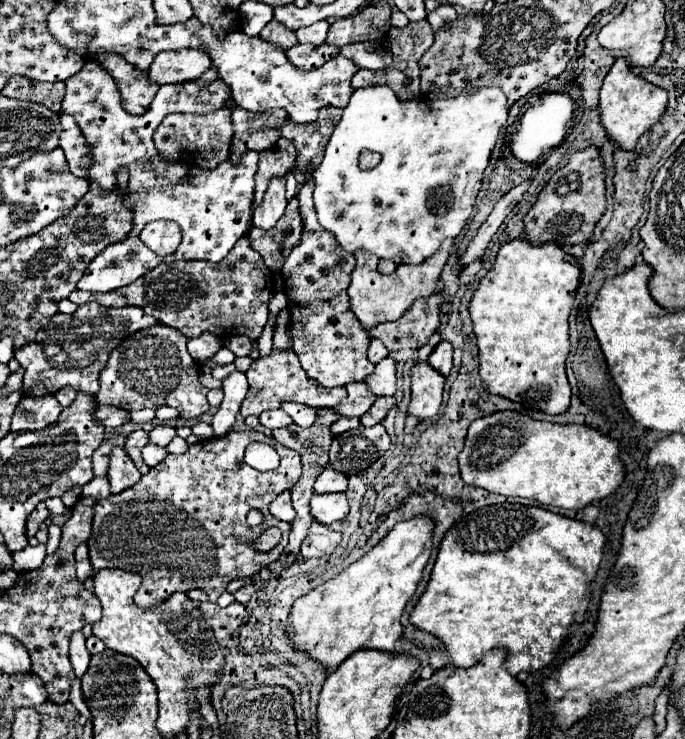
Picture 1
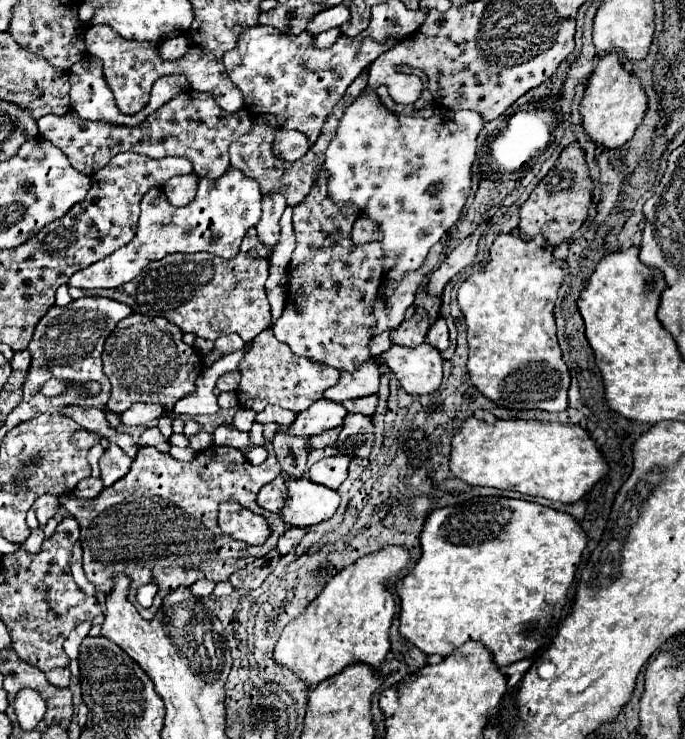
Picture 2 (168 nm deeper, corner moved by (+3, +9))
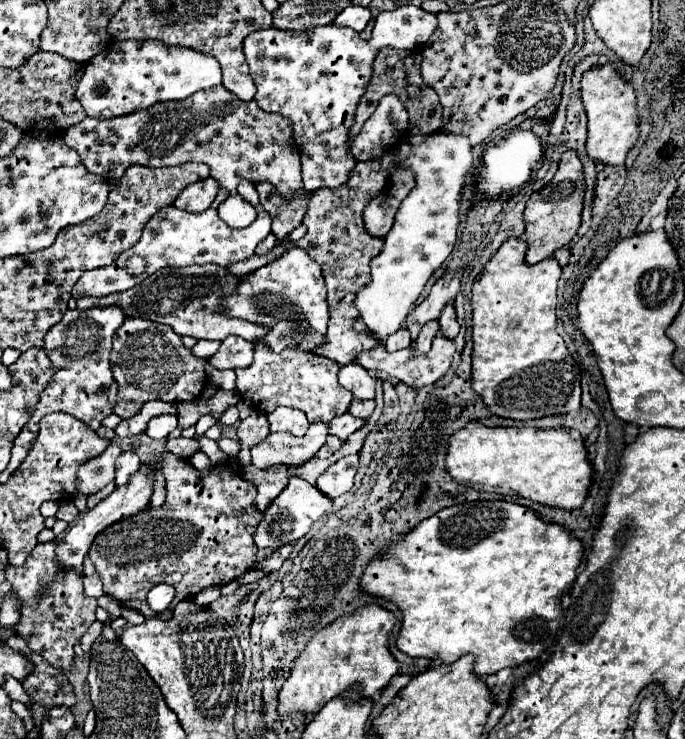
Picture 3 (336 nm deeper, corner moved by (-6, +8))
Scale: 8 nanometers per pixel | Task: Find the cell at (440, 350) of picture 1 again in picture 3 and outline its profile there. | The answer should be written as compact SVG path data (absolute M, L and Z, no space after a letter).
M448 304L448 306L444 308L442 316L438 318L438 324L440 324L440 332L442 332L442 336L446 336L446 338L450 338L450 340L456 338L460 326L458 326L456 312L454 312L454 306L452 306L452 304Z

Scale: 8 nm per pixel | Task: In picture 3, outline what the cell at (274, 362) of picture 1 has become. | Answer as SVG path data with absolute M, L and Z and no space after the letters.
M260 342L254 348L252 364L235 370L236 390L260 412L268 414L278 406L292 406L306 412L310 422L330 422L334 416L344 414L352 402L352 394L338 382L338 370L340 366L330 358L300 352L298 348L286 348L280 354L274 354L264 342Z

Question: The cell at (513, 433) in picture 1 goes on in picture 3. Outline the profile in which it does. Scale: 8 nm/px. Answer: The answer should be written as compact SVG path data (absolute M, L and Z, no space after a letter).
M468 422L452 434L446 468L454 480L474 490L524 496L564 510L584 504L594 478L594 466L588 460L584 440L568 428L488 428L482 422Z

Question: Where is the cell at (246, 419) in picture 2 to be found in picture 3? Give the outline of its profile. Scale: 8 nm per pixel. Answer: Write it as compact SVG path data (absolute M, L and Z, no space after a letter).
M254 412L248 418L238 422L238 442L241 444L241 449L237 455L241 466L247 466L251 463L250 448L252 444L264 440L268 436L268 420L264 414Z

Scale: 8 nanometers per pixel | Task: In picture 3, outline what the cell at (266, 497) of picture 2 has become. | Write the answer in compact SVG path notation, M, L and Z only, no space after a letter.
M250 464L242 468L242 474L246 476L246 480L254 480L254 484L258 486L258 496L254 506L260 512L264 512L288 484L288 472L284 466L270 466L264 470L258 470Z

